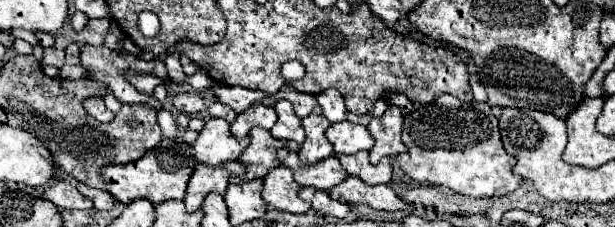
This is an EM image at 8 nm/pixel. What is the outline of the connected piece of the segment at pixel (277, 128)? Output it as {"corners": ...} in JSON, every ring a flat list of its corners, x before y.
{"corners":[[279,100,275,104,275,110,277,110,277,116,279,120,275,122,275,126,271,128,271,134,279,140,293,140,297,144,303,144,305,140,305,130,301,126,301,120,297,118,293,106,289,100]]}

